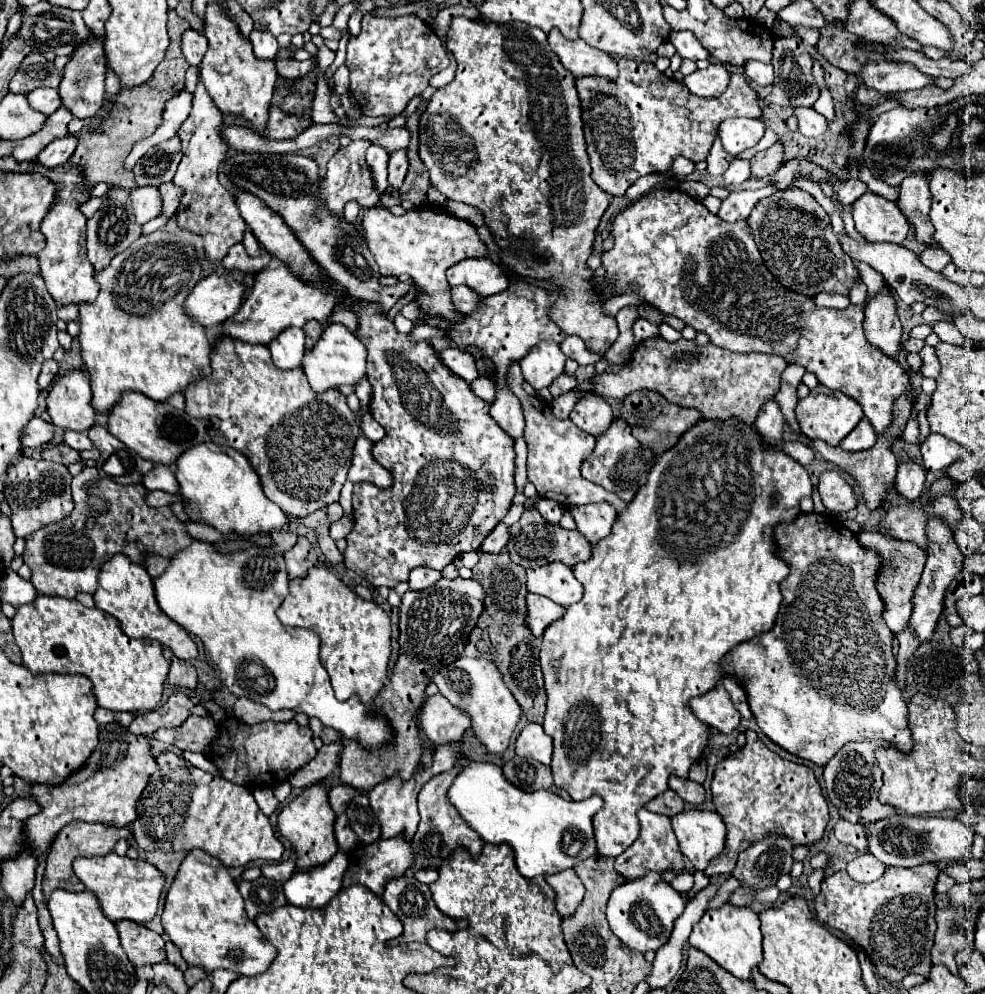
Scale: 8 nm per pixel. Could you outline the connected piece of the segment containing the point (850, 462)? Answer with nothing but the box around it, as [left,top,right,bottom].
[811,441,897,511]

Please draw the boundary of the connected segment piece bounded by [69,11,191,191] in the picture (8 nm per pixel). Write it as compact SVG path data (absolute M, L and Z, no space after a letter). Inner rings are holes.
M169 11L167 29L169 29L171 43L169 43L165 59L157 65L151 79L139 87L121 89L119 95L115 97L115 105L113 105L111 113L93 133L87 133L87 125L83 127L83 133L79 135L79 145L77 145L75 153L71 155L69 163L81 165L83 175L89 183L95 185L99 181L105 181L109 185L125 185L125 189L129 189L129 191L137 187L134 174L123 169L123 161L131 153L131 149L137 141L151 137L155 133L155 129L163 123L165 103L185 89L185 71L189 69L189 63L185 63L185 57L181 51L181 35L189 27L191 25L183 17L179 17L175 11Z

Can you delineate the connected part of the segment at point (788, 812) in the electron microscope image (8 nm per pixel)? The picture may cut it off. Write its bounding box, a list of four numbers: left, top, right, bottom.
[703,729,829,877]

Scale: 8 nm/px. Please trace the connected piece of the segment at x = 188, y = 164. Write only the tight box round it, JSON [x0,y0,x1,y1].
[173,83,247,261]

